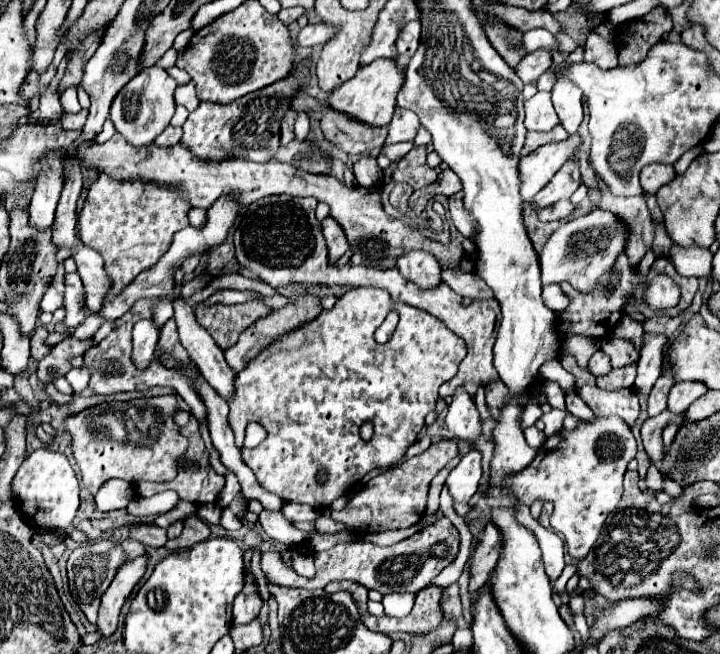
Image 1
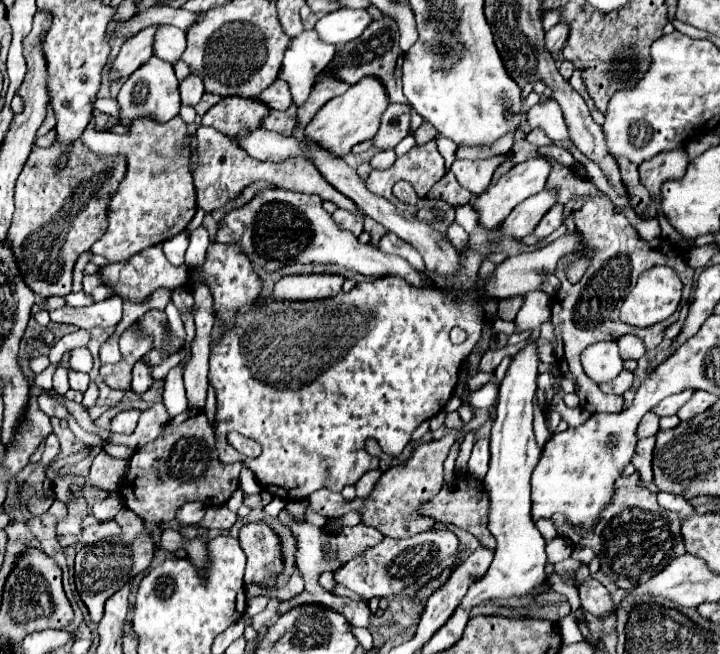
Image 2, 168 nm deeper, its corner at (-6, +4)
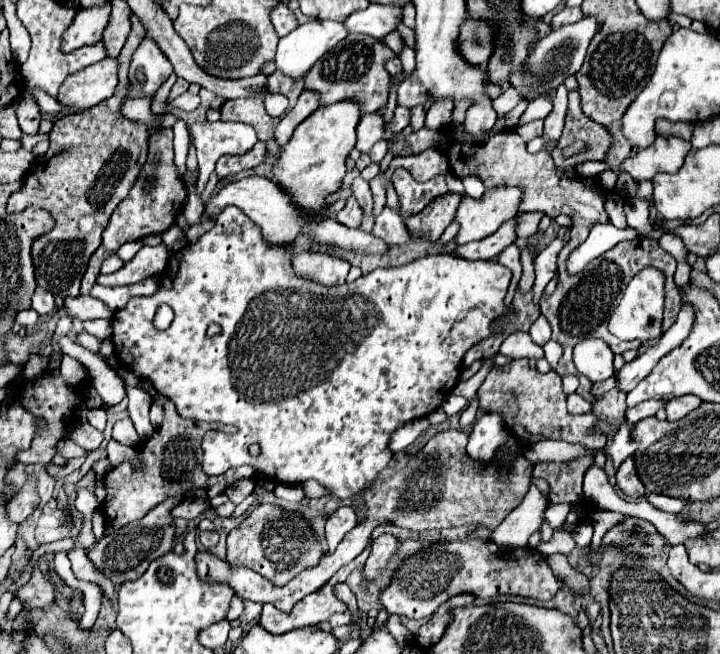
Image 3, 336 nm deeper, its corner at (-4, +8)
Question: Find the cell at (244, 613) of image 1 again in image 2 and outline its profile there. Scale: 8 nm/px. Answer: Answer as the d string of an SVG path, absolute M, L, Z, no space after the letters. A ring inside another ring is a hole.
M250 522L240 528L238 542L248 558L244 582L258 582L262 586L274 586L274 576L284 570L282 540L266 522Z

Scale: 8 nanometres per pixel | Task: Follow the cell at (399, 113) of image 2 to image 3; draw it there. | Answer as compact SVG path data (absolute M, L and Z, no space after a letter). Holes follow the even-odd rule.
M380 112L364 114L360 124L358 124L358 144L356 144L356 148L360 152L368 152L378 140L384 138L384 128L386 128L386 120Z

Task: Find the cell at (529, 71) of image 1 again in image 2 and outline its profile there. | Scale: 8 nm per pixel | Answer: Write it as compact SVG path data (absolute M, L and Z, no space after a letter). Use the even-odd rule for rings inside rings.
M560 22L556 26L552 26L548 32L546 32L546 48L552 52L552 50L562 50L566 40L568 40L568 34L570 34L570 26L566 22Z

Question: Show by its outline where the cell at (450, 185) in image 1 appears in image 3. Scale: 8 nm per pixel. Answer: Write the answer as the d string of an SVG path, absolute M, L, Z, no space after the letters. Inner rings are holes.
M448 192L444 196L436 196L422 212L414 214L412 218L406 218L406 226L410 232L430 232L426 240L438 240L446 226L454 220L458 204L460 204L460 194Z

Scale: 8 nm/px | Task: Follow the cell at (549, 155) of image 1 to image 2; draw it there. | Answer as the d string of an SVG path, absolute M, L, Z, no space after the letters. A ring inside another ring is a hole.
M534 158L534 160L526 160L518 166L514 166L510 172L506 172L504 176L500 176L500 180L490 186L484 194L476 196L470 204L472 208L478 212L478 222L480 226L492 230L496 226L500 226L504 222L504 218L520 204L524 202L526 198L538 194L540 190L544 190L544 184L546 184L546 178L548 178L548 172L550 172L550 164L544 160L544 158Z

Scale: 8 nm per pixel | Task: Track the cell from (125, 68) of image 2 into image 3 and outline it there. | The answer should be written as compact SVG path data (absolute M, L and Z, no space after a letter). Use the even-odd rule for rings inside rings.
M104 58L90 68L76 72L62 84L62 92L58 100L64 106L76 108L92 108L102 100L110 98L118 86L118 58Z

